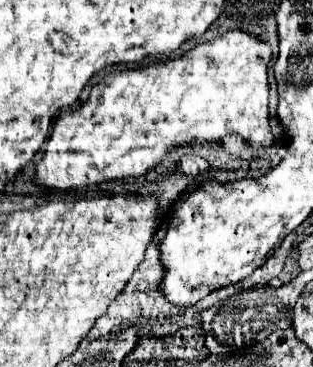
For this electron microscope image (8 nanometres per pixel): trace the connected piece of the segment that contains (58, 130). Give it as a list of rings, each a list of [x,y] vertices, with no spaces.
[[[233,29],[223,33],[221,37],[195,45],[191,51],[187,51],[185,55],[177,57],[177,59],[163,59],[157,63],[149,63],[147,67],[141,69],[129,69],[129,71],[115,71],[105,75],[105,79],[101,83],[97,83],[91,93],[89,99],[83,103],[83,107],[75,109],[75,111],[63,111],[57,115],[55,123],[53,123],[53,131],[51,137],[47,141],[47,151],[43,155],[43,159],[37,163],[37,185],[45,185],[45,187],[57,187],[57,189],[77,189],[83,185],[91,185],[91,183],[101,183],[101,181],[109,181],[109,179],[129,179],[129,177],[141,177],[145,175],[147,169],[155,169],[161,165],[163,155],[169,149],[175,149],[179,141],[185,139],[221,139],[229,133],[239,133],[245,139],[249,139],[249,143],[253,147],[259,147],[265,137],[267,137],[267,63],[271,61],[271,45],[257,39],[251,33],[245,33],[241,29]]]

